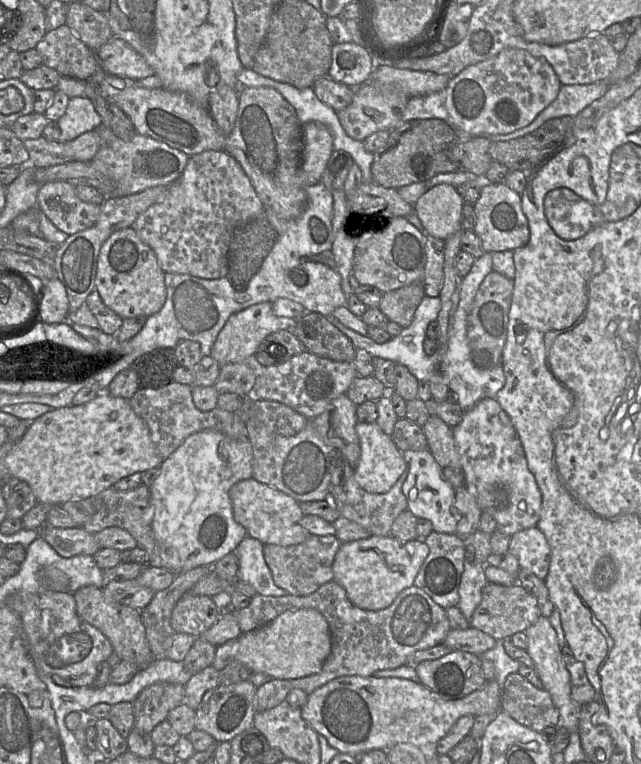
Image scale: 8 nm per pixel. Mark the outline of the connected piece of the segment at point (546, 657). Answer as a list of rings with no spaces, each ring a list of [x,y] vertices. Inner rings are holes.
[[[540,616],[538,620],[525,631],[528,640],[527,653],[535,664],[535,671],[543,684],[543,688],[550,694],[554,706],[559,711],[558,727],[565,728],[569,733],[578,732],[580,705],[571,697],[570,673],[561,654],[557,634],[549,619]]]

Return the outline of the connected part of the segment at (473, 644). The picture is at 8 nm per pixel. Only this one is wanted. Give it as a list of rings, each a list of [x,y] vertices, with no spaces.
[[[469,626],[467,629],[450,630],[442,642],[454,651],[465,651],[482,655],[492,649],[497,640],[483,631]]]

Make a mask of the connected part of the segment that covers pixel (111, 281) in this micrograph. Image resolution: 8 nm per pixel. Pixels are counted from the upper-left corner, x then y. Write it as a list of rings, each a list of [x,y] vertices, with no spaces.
[[[133,227],[118,230],[102,244],[95,286],[104,304],[122,319],[149,317],[159,312],[166,301],[165,272],[156,254],[137,235]]]

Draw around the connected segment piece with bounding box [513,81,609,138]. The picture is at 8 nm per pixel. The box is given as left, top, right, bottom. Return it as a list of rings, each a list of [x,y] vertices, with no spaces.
[[[598,81],[590,84],[561,85],[556,99],[550,103],[529,125],[515,130],[515,138],[526,135],[551,118],[562,116],[575,117],[580,111],[593,101],[602,97],[608,90],[607,81]]]

